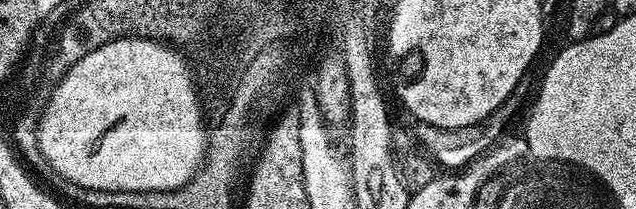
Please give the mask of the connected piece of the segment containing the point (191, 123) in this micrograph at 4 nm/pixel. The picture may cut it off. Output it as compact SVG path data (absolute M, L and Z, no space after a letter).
M116 39L87 53L87 57L83 57L70 71L62 75L61 82L53 88L44 104L36 129L38 147L56 174L61 174L69 183L92 191L174 191L196 174L202 164L207 138L206 128L201 128L201 111L197 108L199 91L187 63L169 47L172 46L156 39Z

